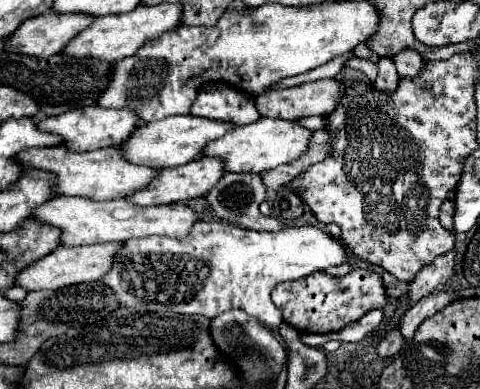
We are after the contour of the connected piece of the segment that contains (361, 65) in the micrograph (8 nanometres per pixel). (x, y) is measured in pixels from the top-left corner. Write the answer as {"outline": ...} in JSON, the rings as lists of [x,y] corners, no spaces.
{"outline":[[[353,57],[353,59],[351,59],[351,69],[363,71],[371,83],[375,83],[375,79],[377,79],[377,67],[375,67],[375,63],[371,63],[371,61],[355,59],[355,57]]]}

